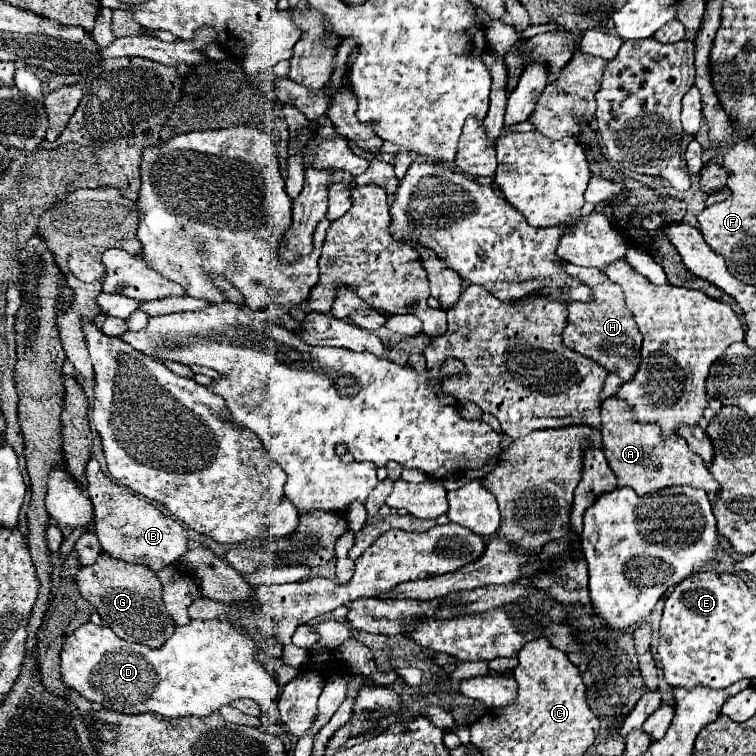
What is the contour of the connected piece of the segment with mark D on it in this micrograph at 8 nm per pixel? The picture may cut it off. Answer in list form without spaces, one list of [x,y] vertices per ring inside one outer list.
[[[191,620],[185,626],[177,626],[165,646],[159,650],[149,650],[147,646],[125,642],[111,628],[87,622],[67,638],[61,650],[61,674],[63,682],[87,700],[99,704],[105,710],[125,714],[157,712],[165,718],[209,716],[223,704],[231,704],[237,698],[251,698],[265,714],[273,714],[279,700],[279,686],[275,678],[265,666],[261,666],[259,644],[253,640],[253,636],[233,628],[233,624],[225,620]]]

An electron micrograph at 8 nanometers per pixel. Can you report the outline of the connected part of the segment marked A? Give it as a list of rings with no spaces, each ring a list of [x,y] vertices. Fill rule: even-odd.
[[[607,398],[601,408],[603,416],[603,450],[613,474],[619,480],[619,486],[633,488],[639,496],[669,488],[669,486],[697,486],[703,488],[709,496],[715,496],[719,490],[717,480],[709,472],[701,456],[691,452],[685,438],[677,432],[663,438],[663,430],[657,424],[639,424],[633,408],[625,400]]]

